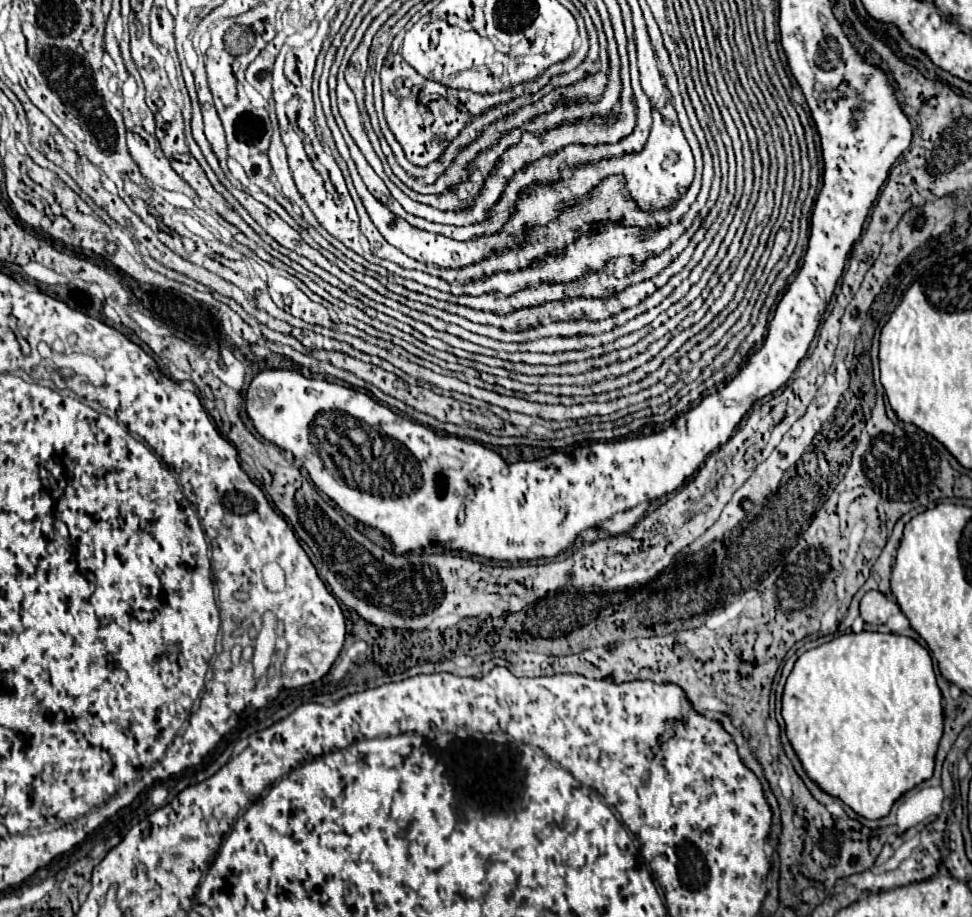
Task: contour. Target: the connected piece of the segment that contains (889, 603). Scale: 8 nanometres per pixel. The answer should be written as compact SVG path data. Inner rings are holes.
M878 590L866 592L864 598L860 600L860 616L868 624L884 624L898 610L900 608L898 608L896 600L892 600L890 596L886 596Z

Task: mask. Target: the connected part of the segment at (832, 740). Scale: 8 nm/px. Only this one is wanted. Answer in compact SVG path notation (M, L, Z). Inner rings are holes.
M892 632L842 634L804 652L786 680L782 694L786 736L806 774L830 796L840 798L868 820L888 816L892 804L928 780L942 738L942 694L936 684L932 658L916 640Z

